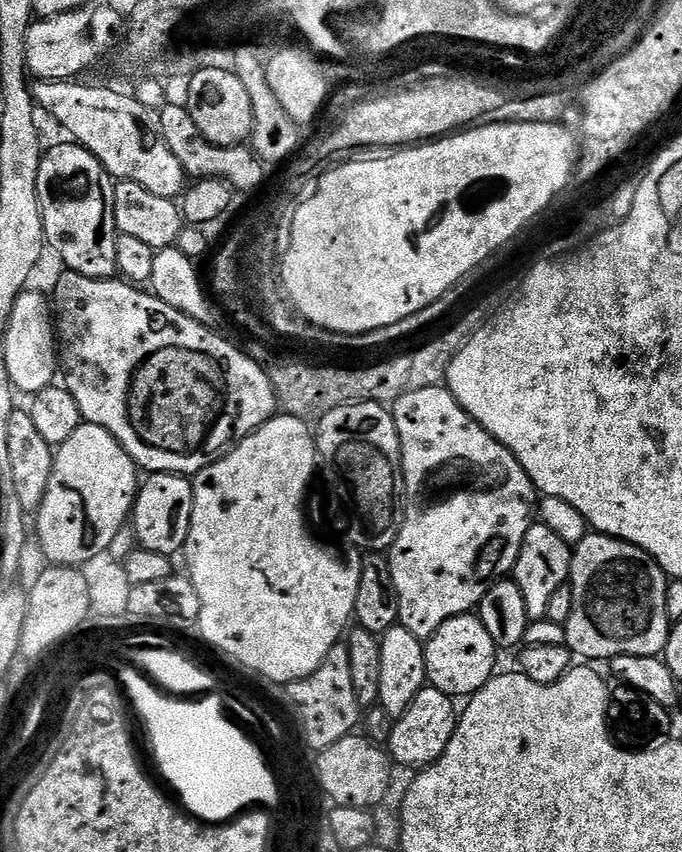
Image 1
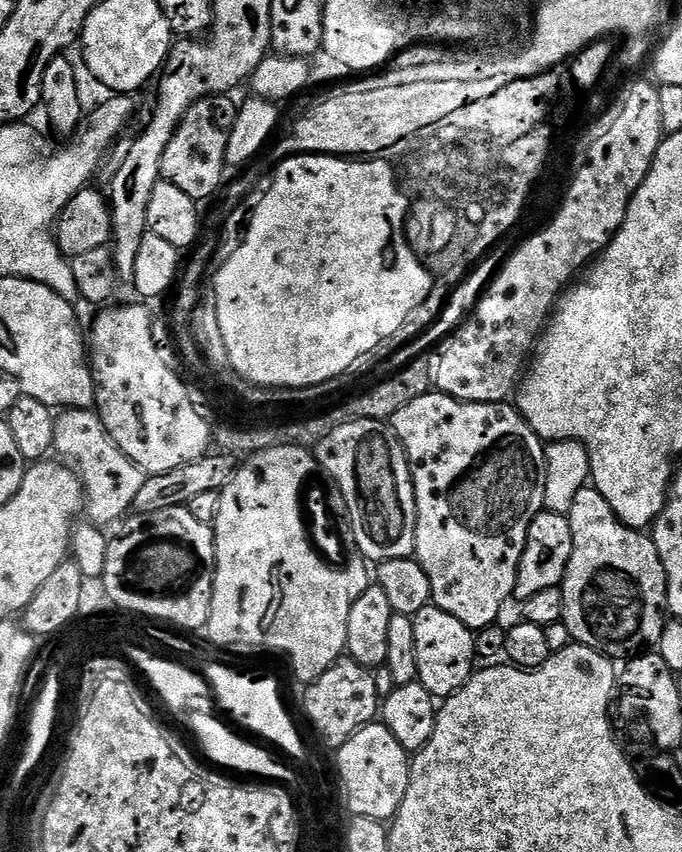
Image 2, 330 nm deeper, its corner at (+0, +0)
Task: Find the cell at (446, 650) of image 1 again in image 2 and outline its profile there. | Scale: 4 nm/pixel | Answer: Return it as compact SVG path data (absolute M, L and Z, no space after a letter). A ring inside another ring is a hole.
M435 606L418 610L414 622L414 650L418 654L418 682L437 698L447 698L471 678L477 663L476 637L454 614Z

